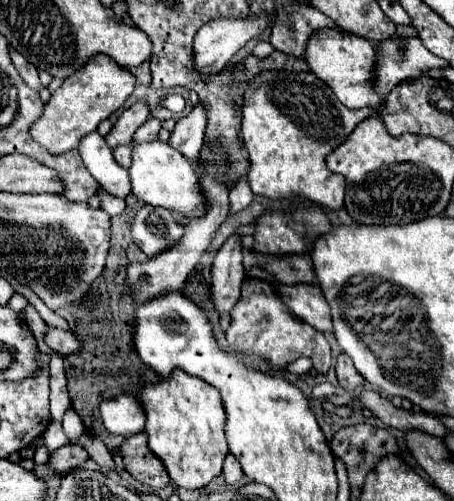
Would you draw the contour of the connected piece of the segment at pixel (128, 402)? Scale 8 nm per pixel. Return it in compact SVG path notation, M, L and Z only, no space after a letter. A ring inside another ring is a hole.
M119 395L113 399L105 399L99 405L99 413L105 429L111 435L131 437L141 433L145 427L145 413L133 395Z

